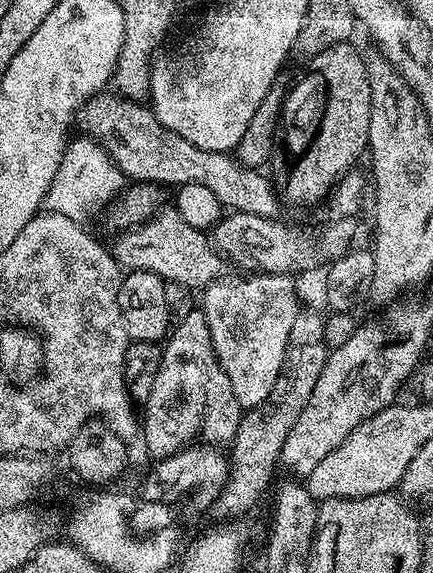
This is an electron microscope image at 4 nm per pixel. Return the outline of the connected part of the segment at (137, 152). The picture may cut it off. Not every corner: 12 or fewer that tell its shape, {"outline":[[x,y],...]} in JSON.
{"outline":[[103,91],[82,106],[131,182],[201,183],[227,210],[273,219],[265,172],[168,131],[145,104]]}

